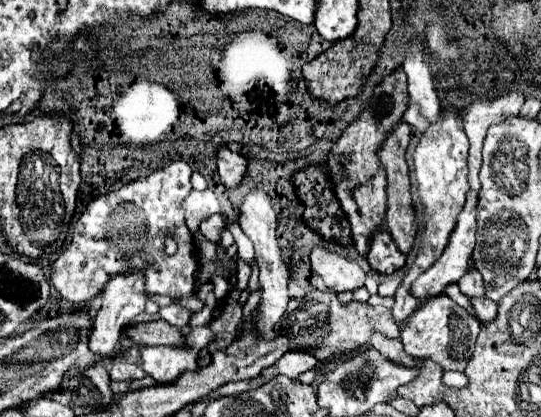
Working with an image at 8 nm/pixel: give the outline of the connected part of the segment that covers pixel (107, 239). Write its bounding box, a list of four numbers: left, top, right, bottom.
[50,161,198,303]

